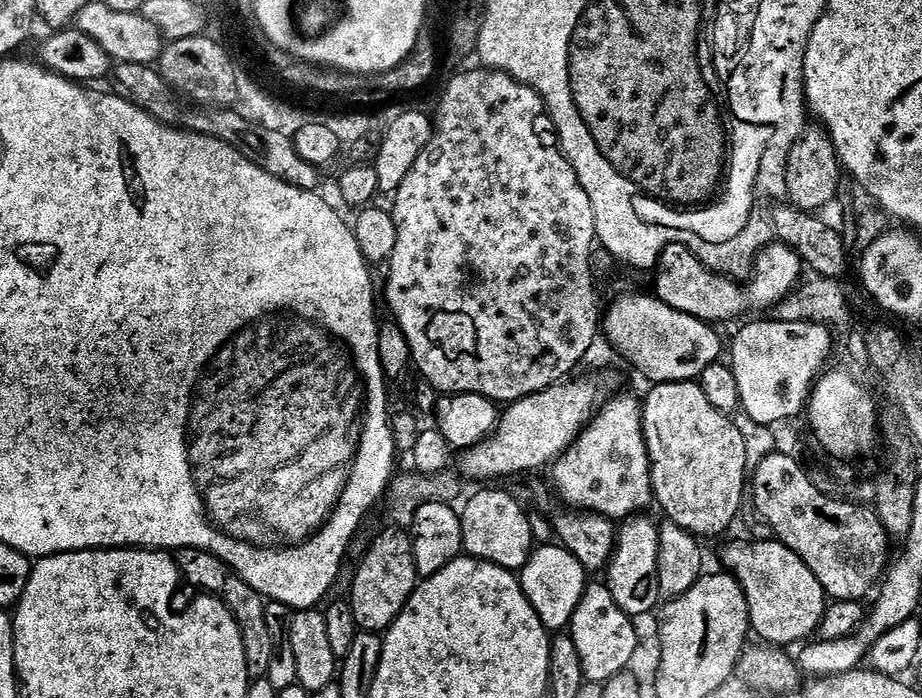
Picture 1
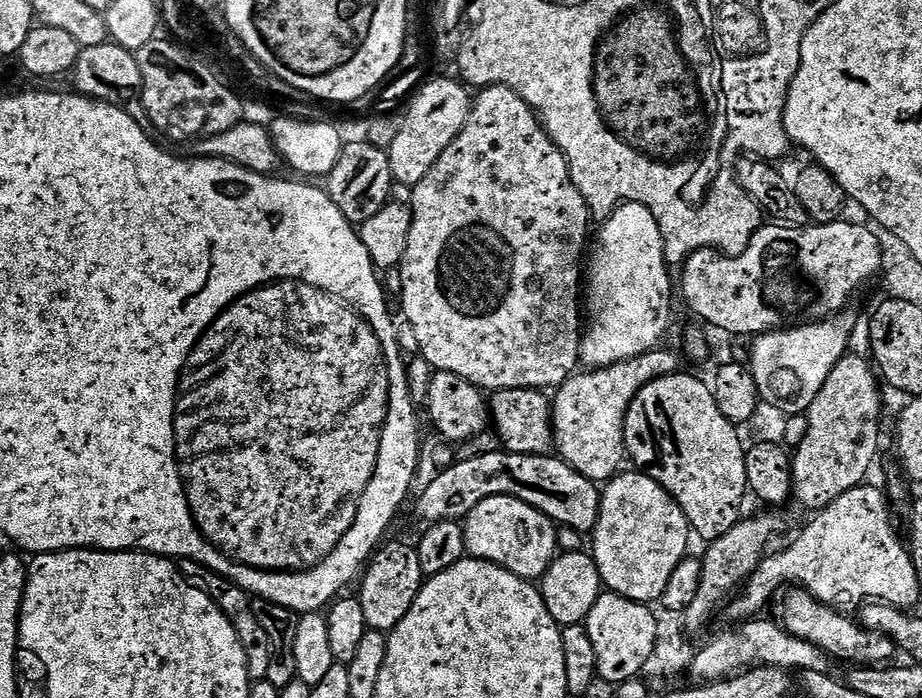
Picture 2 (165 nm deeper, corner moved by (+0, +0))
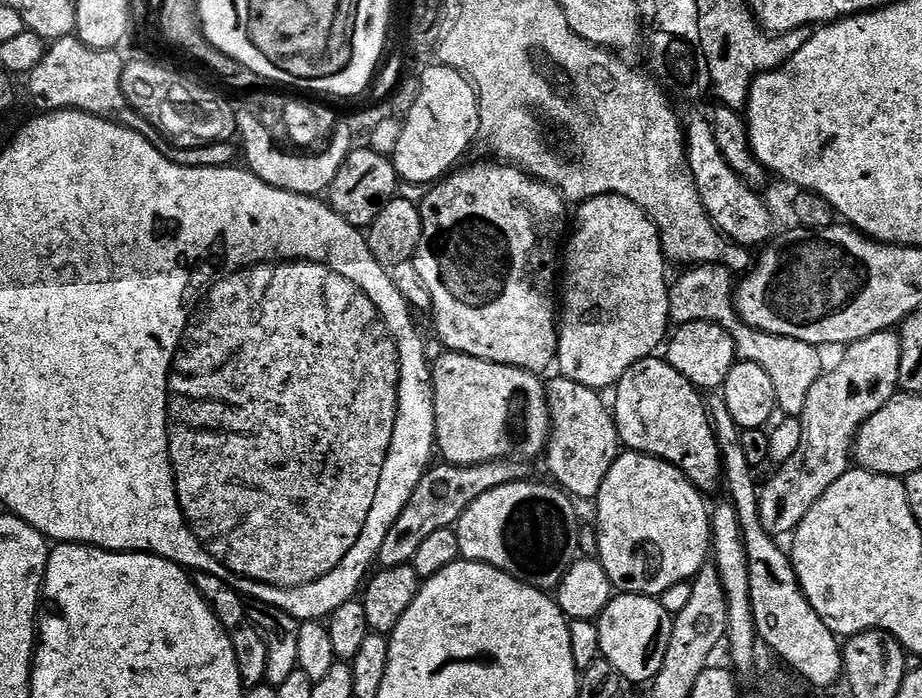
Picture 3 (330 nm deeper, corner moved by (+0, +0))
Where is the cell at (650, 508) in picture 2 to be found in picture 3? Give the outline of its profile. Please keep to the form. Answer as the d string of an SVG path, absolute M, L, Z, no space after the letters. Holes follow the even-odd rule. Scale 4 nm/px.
M621 451L614 466L610 466L610 474L606 474L606 482L602 482L602 490L594 501L594 527L599 536L598 559L613 589L659 598L674 585L695 578L709 563L712 546L710 504L703 499L707 500L700 489L670 462L643 456L641 452Z

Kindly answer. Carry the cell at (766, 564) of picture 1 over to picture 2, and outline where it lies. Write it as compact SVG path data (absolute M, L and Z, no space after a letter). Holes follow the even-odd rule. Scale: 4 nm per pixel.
M799 586L793 587L789 592L792 593L780 604L778 617L779 623L788 634L812 643L837 661L849 660L847 663L852 666L884 666L895 661L892 659L898 656L896 643L886 638L886 634L861 628L855 619L847 620L843 611L826 607Z

